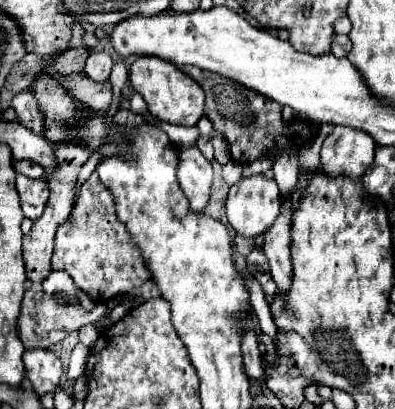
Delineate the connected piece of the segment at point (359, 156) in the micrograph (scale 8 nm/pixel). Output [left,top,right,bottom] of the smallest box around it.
[320,126,376,180]

